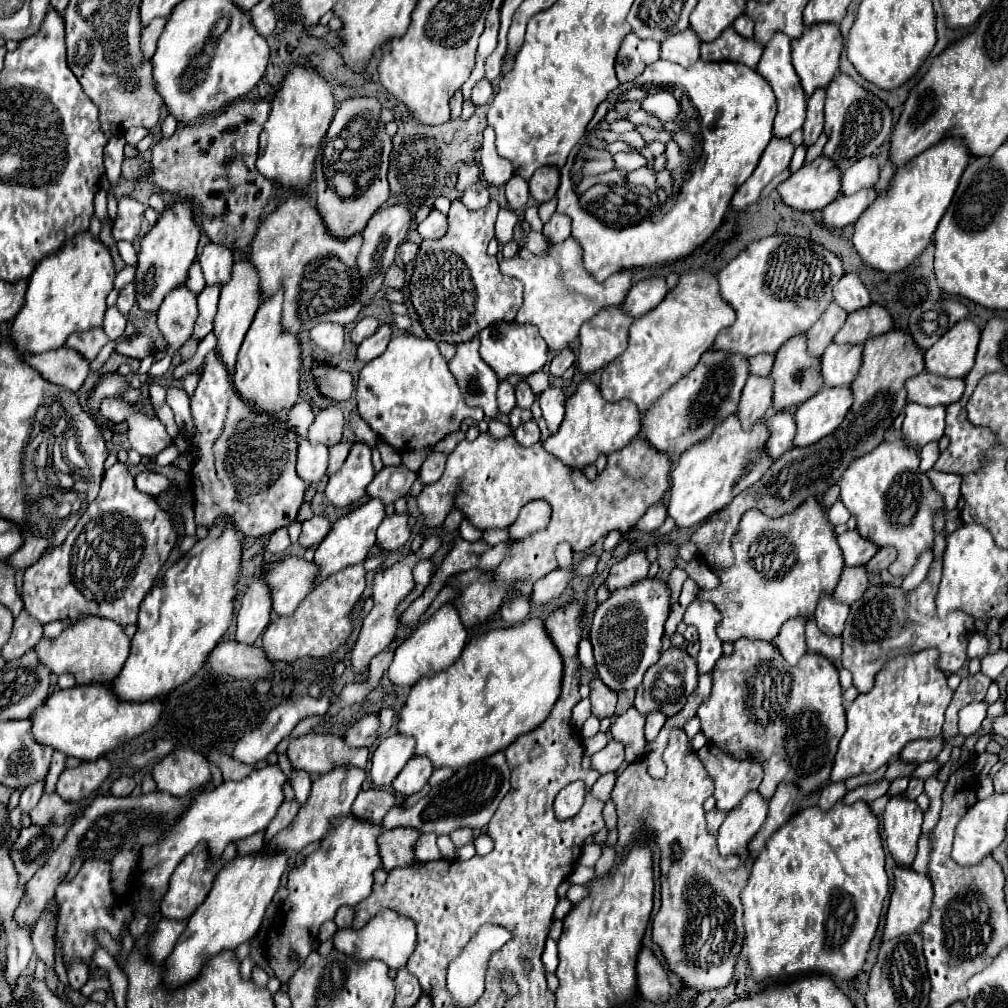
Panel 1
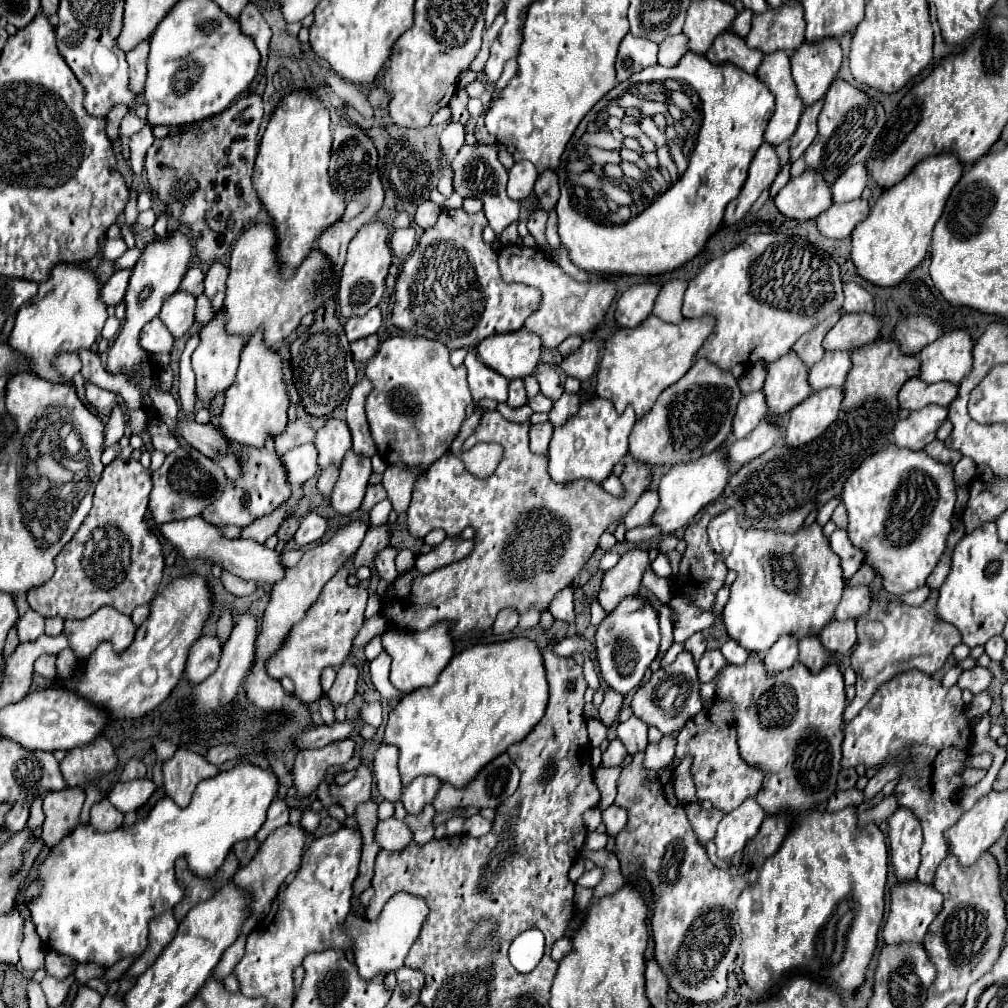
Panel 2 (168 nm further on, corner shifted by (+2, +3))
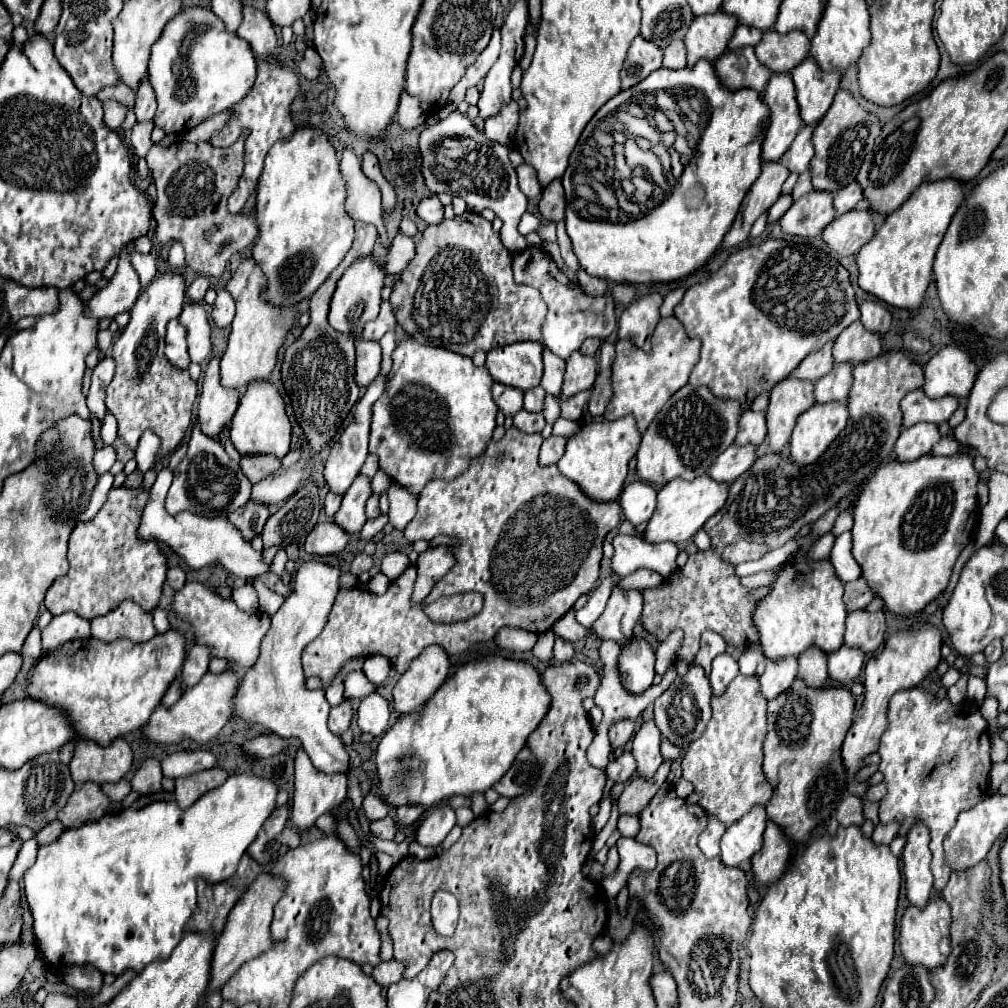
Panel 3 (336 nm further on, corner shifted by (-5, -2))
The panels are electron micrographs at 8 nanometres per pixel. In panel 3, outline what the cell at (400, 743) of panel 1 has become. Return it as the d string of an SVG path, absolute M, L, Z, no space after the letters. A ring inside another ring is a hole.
M408 803L408 805L398 807L396 817L398 817L398 823L400 823L400 825L412 825L416 819L420 819L420 815L422 815L424 811L426 811L426 809L424 809L422 805L412 805L412 803Z

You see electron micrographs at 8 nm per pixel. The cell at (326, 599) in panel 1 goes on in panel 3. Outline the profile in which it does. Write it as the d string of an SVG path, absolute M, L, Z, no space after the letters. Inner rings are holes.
M510 427L500 441L490 441L484 453L474 459L462 475L454 477L452 481L430 479L418 495L418 513L404 529L404 537L408 541L428 541L436 535L450 535L460 539L460 543L454 547L454 569L434 585L420 607L412 605L410 599L417 576L415 565L407 567L398 581L392 581L384 595L374 595L360 587L340 587L324 631L310 645L306 645L302 653L304 677L318 677L322 681L322 689L326 691L338 669L346 661L360 655L382 653L390 659L392 667L402 673L404 667L408 667L408 663L416 659L416 655L420 655L420 651L428 645L442 645L450 655L456 655L466 651L472 643L494 639L498 629L506 625L544 633L552 629L552 625L576 603L582 593L590 593L600 575L602 541L612 529L620 525L618 503L594 501L574 481L560 475L558 467L540 467L538 449L542 441L544 439L540 433L528 435L516 427ZM498 455L506 455L506 459L498 463ZM466 591L484 595L484 607L478 615L464 621L440 625L430 621L430 617L424 613L424 607L436 599Z

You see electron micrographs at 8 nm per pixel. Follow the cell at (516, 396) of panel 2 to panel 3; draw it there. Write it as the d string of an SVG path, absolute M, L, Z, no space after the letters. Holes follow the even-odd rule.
M532 387L528 391L524 391L524 409L526 411L542 411L542 401L544 401L546 393L542 387Z

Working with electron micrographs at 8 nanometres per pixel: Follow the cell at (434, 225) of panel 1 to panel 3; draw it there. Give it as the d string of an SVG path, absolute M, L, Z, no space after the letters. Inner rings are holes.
M428 197L428 199L422 199L420 205L418 205L418 217L426 223L426 225L436 225L444 219L444 207L442 203L438 201L438 197Z

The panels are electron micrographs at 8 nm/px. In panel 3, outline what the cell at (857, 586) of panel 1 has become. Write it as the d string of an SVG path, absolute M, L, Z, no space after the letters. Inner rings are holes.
M866 609L850 611L846 617L846 645L858 645L864 653L874 653L884 643L886 617L882 611L870 613Z

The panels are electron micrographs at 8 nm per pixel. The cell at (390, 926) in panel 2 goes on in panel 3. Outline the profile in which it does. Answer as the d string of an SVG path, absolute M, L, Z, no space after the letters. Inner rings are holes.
M390 959L390 961L382 961L380 965L376 965L372 971L372 977L376 979L378 985L388 987L388 985L400 981L404 977L404 971L406 971L406 963L398 961L398 959Z

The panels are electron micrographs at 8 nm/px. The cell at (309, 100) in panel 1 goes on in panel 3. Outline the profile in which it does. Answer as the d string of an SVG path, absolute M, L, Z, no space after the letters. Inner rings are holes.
M298 127L288 139L274 143L266 155L264 171L258 179L256 195L256 219L260 227L260 237L252 249L254 261L262 267L268 287L266 299L274 305L296 305L308 299L338 267L342 257L354 239L354 221L344 209L346 203L346 181L340 173L340 161L334 145L316 127Z

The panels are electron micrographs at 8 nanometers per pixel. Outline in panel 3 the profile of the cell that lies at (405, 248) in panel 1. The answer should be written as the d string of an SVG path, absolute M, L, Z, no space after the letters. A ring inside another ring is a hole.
M402 231L396 233L394 241L392 241L392 247L388 251L388 257L386 257L386 273L390 275L398 275L406 269L406 265L414 259L416 255L416 245L410 237L406 237Z

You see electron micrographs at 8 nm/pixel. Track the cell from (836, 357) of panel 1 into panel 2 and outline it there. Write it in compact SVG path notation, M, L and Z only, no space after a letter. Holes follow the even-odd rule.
M825 352L825 356L809 370L809 384L813 392L823 388L841 388L845 384L847 372L851 368L849 352Z

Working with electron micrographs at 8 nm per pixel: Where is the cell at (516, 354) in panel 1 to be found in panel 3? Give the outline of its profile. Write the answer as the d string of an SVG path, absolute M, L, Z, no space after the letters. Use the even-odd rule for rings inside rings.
M540 341L496 347L486 355L486 369L494 381L526 391L540 383L542 351L544 345Z

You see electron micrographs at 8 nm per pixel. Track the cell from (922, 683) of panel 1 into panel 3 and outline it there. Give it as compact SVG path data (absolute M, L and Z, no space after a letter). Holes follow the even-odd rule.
M914 687L906 691L898 691L892 695L888 703L888 727L880 737L878 745L878 755L880 755L880 765L878 771L884 775L884 783L888 785L888 793L884 797L886 807L880 807L880 821L890 823L898 821L900 823L900 833L906 835L908 827L912 827L914 821L922 821L930 829L930 851L932 851L932 875L934 875L934 893L940 893L948 879L952 869L944 861L944 849L942 841L948 835L952 823L956 821L956 815L960 811L968 811L974 805L978 805L988 793L988 773L990 773L990 737L986 731L988 723L980 715L978 707L972 703L964 701L958 705L952 705L950 699L938 699L934 693Z

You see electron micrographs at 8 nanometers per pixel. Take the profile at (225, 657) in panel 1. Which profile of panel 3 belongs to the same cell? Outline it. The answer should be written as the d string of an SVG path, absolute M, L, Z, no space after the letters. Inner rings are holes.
M194 645L186 655L186 663L184 663L184 669L182 669L182 681L188 687L194 687L202 679L202 675L208 671L210 659L212 659L210 647Z

